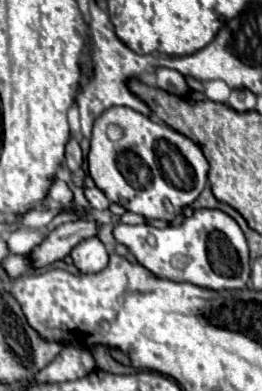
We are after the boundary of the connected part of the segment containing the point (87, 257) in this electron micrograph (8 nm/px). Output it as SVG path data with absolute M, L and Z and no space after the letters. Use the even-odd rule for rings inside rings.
M90 237L80 241L70 253L74 265L80 273L98 273L108 265L108 253L104 243L98 237Z

